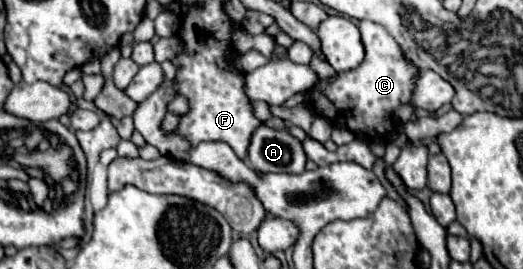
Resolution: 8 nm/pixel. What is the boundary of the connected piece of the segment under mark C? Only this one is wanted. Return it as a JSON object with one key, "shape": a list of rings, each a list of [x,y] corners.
{"shape":[[[360,21],[360,35],[364,43],[366,57],[364,61],[350,71],[336,73],[330,79],[318,79],[318,87],[314,91],[304,91],[308,97],[310,109],[328,119],[336,127],[350,127],[356,137],[366,137],[370,141],[388,141],[396,135],[394,113],[400,105],[410,103],[410,95],[414,91],[414,79],[418,77],[418,67],[398,47],[396,39],[388,35],[388,31],[372,21]]]}

